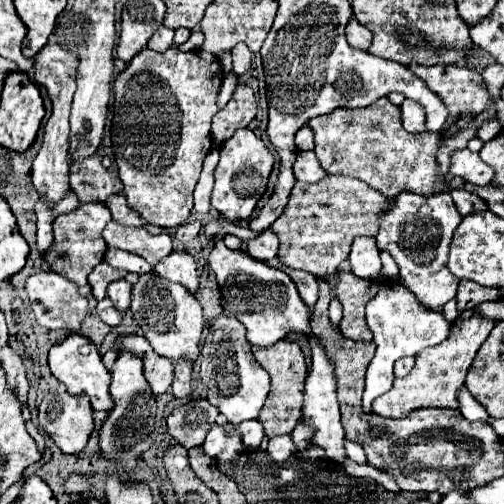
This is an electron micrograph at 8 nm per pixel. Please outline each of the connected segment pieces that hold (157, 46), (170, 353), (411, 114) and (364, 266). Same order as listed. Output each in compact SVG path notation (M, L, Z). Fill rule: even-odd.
M160 27L152 37L150 37L150 41L148 41L148 47L150 49L154 49L154 51L166 51L168 47L172 47L174 45L174 31L172 29L168 29L168 27Z
M144 273L140 275L138 283L132 285L132 315L136 323L140 325L144 337L150 341L154 351L158 355L170 357L172 361L186 357L190 361L196 361L198 357L198 341L204 329L202 309L198 299L182 285L162 281L156 273Z
M404 99L404 103L400 105L400 111L402 111L402 123L406 131L410 133L424 131L424 109L416 101Z
M358 237L352 243L352 251L350 251L350 265L352 265L352 273L364 279L376 279L378 271L380 271L380 251L376 247L376 239L374 237Z

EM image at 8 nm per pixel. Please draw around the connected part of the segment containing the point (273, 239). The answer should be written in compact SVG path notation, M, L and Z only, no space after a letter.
M266 229L256 239L246 243L246 251L258 261L270 261L278 253L278 243L278 235L272 229Z

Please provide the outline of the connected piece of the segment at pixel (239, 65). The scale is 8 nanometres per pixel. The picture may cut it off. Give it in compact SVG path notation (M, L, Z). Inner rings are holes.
M238 43L234 49L232 49L232 71L236 75L242 75L250 69L250 61L252 61L252 53L248 49L248 45L242 45Z

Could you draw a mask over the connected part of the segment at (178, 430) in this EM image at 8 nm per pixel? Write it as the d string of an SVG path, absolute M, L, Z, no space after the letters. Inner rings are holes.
M188 399L182 401L166 419L168 433L186 449L202 445L208 429L216 425L218 409L206 399Z

